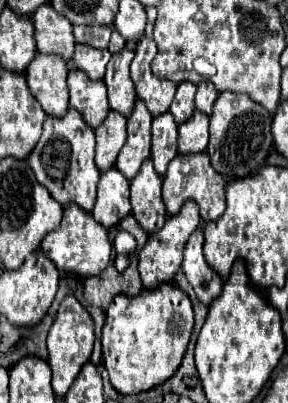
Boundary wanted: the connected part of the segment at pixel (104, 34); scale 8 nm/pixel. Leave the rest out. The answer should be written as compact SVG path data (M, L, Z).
M74 26L78 44L90 44L94 48L106 48L110 40L110 28L102 26Z

